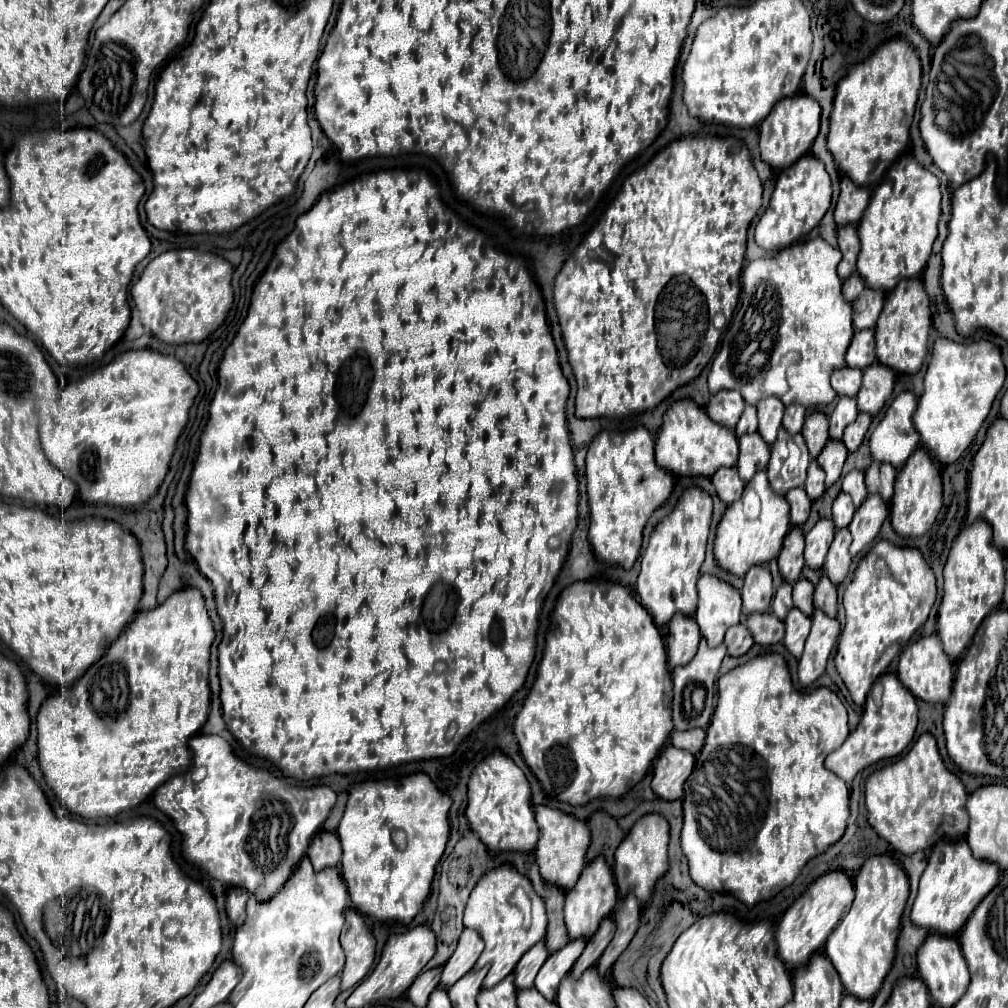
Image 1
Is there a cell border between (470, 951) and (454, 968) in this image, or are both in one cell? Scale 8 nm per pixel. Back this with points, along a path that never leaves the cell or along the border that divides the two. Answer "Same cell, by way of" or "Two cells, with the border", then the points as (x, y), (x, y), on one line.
Same cell, by way of (463, 959)

